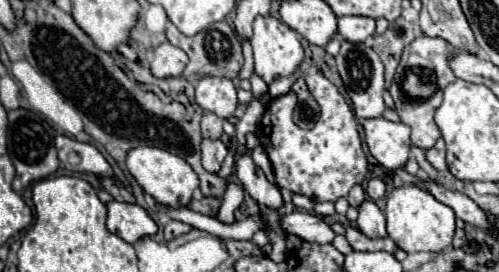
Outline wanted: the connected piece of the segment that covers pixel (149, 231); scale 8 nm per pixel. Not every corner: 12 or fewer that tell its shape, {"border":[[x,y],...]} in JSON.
{"border":[[112,200],[106,228],[130,244],[158,232],[138,204]]}

